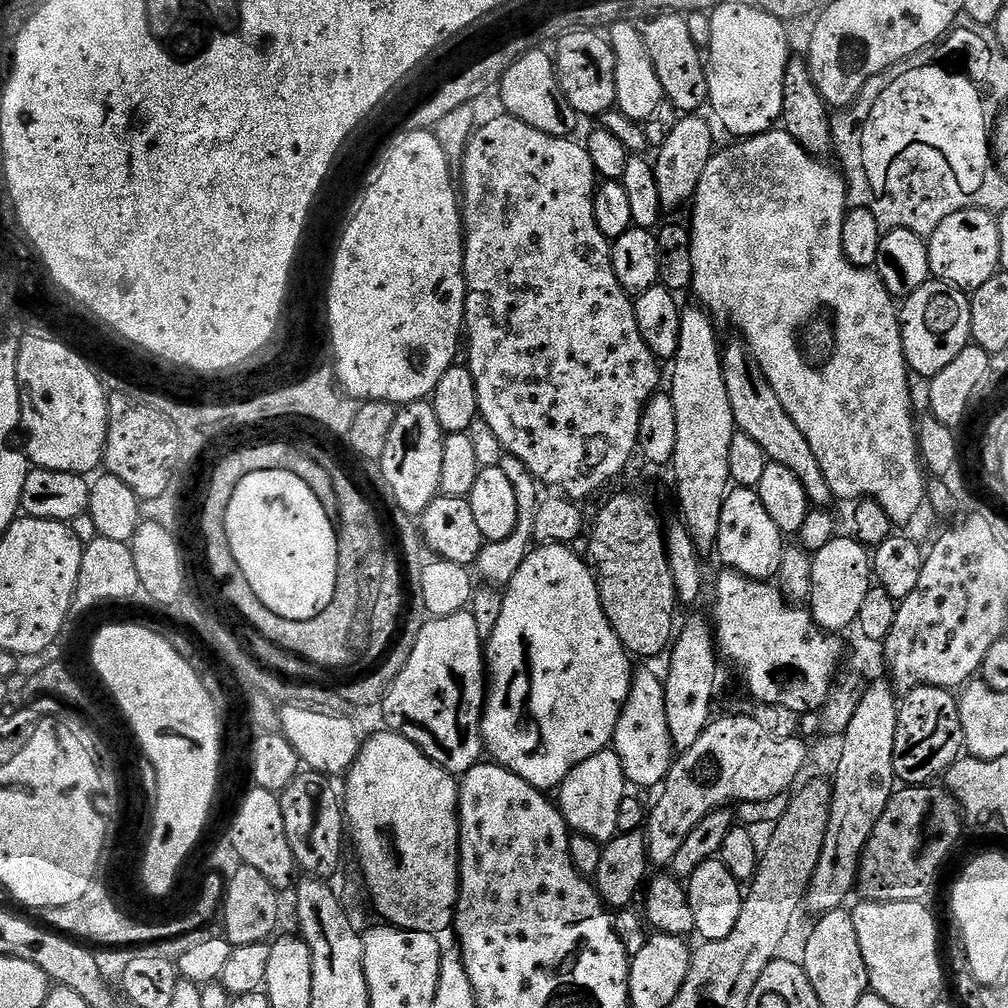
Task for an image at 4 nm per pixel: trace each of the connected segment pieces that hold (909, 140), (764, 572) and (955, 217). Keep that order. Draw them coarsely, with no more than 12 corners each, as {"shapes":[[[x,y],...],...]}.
{"shapes":[[[967,74],[898,80],[864,124],[864,180],[904,144],[940,144],[978,188],[990,120]],[[753,489],[725,500],[718,552],[765,579],[779,573],[782,533]],[[967,206],[927,237],[928,270],[965,290],[1000,268],[988,216]]]}

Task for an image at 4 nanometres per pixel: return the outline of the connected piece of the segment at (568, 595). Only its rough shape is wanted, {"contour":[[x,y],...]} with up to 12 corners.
{"contour":[[536,547],[486,640],[493,761],[556,790],[634,660],[585,557]]}

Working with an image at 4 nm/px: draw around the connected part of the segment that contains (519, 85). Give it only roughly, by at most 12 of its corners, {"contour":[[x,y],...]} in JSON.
{"contour":[[533,50],[498,81],[503,111],[551,136],[578,113],[551,55]]}

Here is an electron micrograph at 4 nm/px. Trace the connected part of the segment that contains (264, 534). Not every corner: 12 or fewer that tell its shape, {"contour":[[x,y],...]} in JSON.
{"contour":[[284,468],[244,472],[226,510],[254,594],[287,620],[334,598],[337,525]]}

